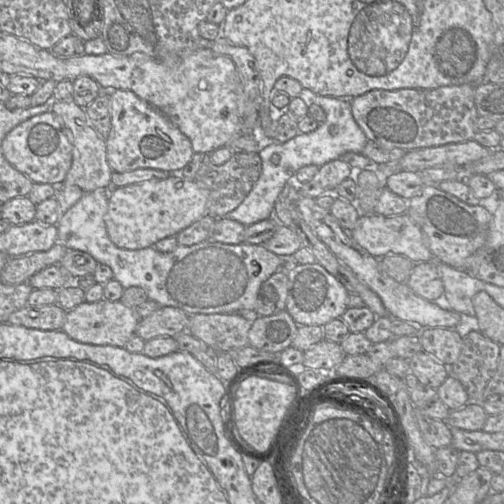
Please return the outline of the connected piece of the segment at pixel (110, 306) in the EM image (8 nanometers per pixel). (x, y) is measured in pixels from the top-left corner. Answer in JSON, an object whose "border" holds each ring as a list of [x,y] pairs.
{"border":[[[103,298],[95,302],[84,301],[69,310],[61,330],[82,343],[124,347],[135,335],[139,321],[134,308],[127,306],[121,300],[110,301]]]}

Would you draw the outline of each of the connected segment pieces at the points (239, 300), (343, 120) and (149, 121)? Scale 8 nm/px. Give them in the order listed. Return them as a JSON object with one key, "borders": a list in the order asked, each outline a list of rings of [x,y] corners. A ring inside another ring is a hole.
{"borders":[[[[98,188],[86,192],[81,199],[65,212],[57,223],[58,242],[68,249],[89,253],[98,262],[109,265],[124,289],[131,286],[143,288],[148,299],[157,302],[160,307],[179,308],[188,315],[230,314],[240,311],[254,312],[261,285],[275,272],[285,267],[285,259],[267,250],[264,245],[246,243],[225,244],[204,240],[191,246],[177,246],[168,253],[158,251],[155,247],[144,249],[125,249],[117,246],[109,237],[104,216],[108,209],[109,192]]],[[[315,94],[310,99],[304,97],[304,100],[317,104],[324,110],[326,120],[319,124],[314,131],[306,134],[299,133],[285,143],[264,141],[259,151],[262,170],[258,181],[243,202],[225,217],[240,222],[244,226],[274,218],[274,206],[280,193],[288,182],[294,181],[294,176],[300,168],[307,165],[321,167],[335,159],[340,159],[347,152],[361,153],[368,142],[368,138],[353,117],[351,101],[354,98],[324,97]],[[274,153],[280,157],[277,165],[274,165],[270,160]]],[[[130,90],[108,91],[111,101],[111,129],[106,138],[106,159],[113,172],[140,168],[163,171],[183,169],[193,156],[192,145],[164,114]]]]}

